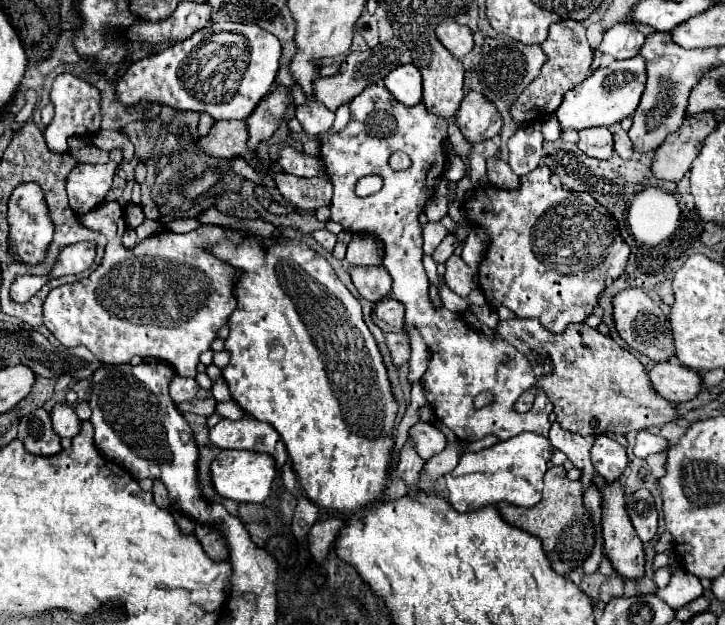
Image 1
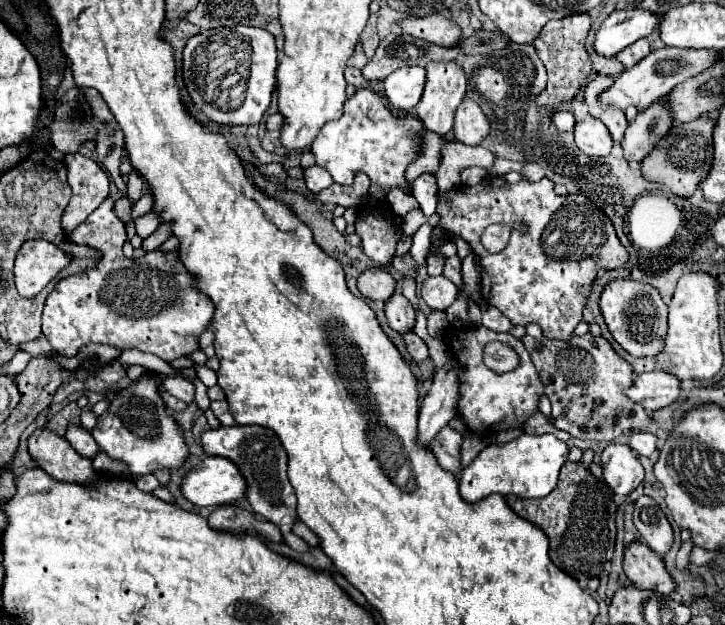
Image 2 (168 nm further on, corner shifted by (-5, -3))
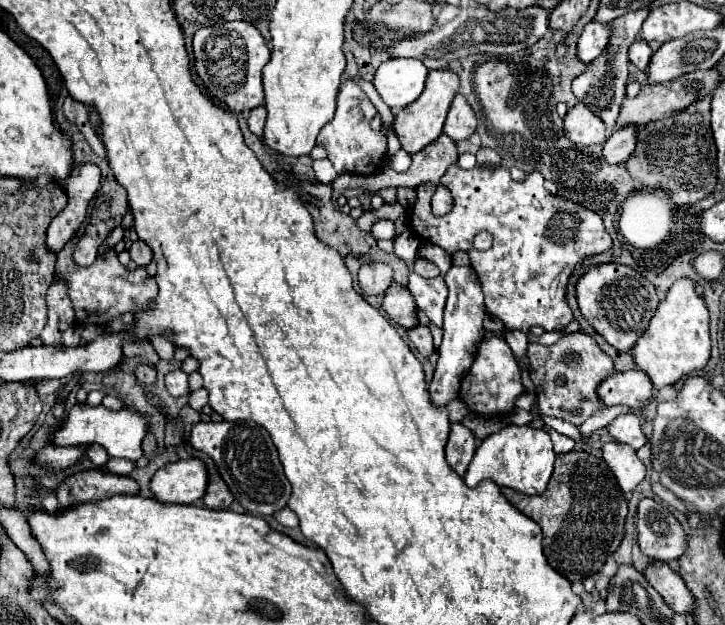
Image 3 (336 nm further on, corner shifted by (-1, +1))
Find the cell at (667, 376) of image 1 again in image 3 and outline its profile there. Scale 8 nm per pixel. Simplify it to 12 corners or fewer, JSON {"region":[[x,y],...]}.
{"region":[[641,370],[613,372],[597,396],[639,410],[653,400]]}

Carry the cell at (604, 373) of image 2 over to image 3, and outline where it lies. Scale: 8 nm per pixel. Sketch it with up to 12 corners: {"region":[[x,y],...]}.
{"region":[[589,334],[529,344],[543,414],[581,426],[613,360]]}

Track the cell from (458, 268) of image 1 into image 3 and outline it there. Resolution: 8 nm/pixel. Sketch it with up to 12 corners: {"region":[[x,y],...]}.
{"region":[[435,244],[417,248],[417,258],[437,264],[441,274],[451,268],[451,256]]}

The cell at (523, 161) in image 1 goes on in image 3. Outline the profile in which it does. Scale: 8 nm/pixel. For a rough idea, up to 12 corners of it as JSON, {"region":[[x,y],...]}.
{"region":[[490,148],[476,153],[477,165],[499,166],[503,160]]}

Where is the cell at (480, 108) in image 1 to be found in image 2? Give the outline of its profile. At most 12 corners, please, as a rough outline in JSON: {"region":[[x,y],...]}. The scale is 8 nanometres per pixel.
{"region":[[465,98],[455,112],[453,136],[477,146],[491,122],[477,102]]}

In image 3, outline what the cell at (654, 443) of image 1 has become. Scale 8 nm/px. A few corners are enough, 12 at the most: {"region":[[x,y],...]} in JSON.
{"region":[[621,414],[607,432],[639,450],[647,438],[637,414]]}

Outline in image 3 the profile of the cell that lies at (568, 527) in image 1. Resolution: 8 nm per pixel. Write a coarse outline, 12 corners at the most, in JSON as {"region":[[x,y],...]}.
{"region":[[557,456],[543,494],[501,494],[541,526],[569,582],[625,536],[625,494],[605,460]]}

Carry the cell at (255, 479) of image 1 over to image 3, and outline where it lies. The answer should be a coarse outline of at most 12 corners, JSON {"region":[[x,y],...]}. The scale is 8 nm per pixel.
{"region":[[197,458],[159,468],[149,490],[161,504],[193,504],[207,488]]}

